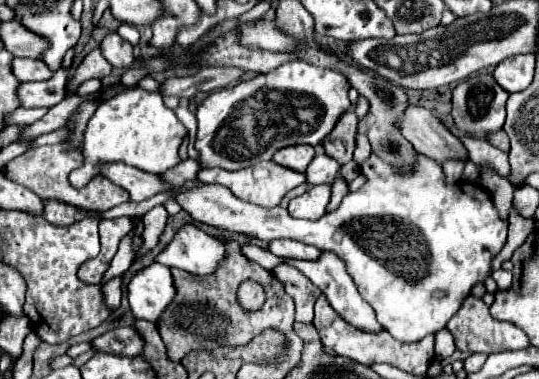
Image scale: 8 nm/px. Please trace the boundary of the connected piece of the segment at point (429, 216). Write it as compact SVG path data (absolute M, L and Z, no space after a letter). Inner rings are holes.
M372 151L370 157L364 163L360 163L360 173L366 177L366 183L356 193L348 193L336 211L326 213L318 221L308 221L290 217L290 213L284 207L264 209L260 205L240 201L230 193L230 189L224 189L222 185L198 183L196 187L188 189L168 185L156 173L144 173L142 169L128 165L106 165L102 169L102 175L108 177L112 183L124 187L130 193L130 199L136 203L150 199L158 193L170 191L178 205L192 217L192 221L216 227L220 231L242 233L246 237L256 237L264 241L288 237L314 245L320 251L332 249L334 253L340 253L340 257L344 257L348 265L348 273L352 273L352 279L360 289L360 295L376 311L378 323L398 341L420 341L422 337L444 329L450 317L460 309L462 301L470 295L472 287L476 283L484 283L486 277L490 277L492 259L500 253L500 249L506 243L508 221L498 215L492 195L486 189L482 189L478 183L468 181L446 183L442 165L420 153L414 157L412 173L406 173L392 167Z

